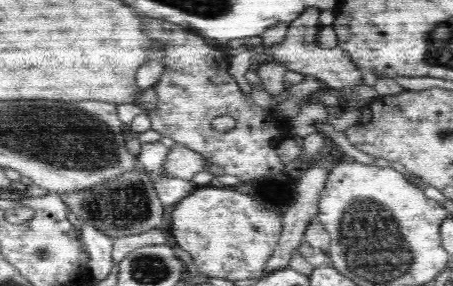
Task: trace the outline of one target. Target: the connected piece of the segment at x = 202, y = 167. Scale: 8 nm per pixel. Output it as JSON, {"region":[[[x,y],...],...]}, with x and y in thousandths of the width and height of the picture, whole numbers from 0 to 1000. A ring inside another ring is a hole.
{"region":[[[386,503],[373,521],[360,587],[371,619],[393,619],[404,629],[422,629],[430,605],[461,601],[453,552],[439,549],[439,538],[426,535],[397,503]]]}

